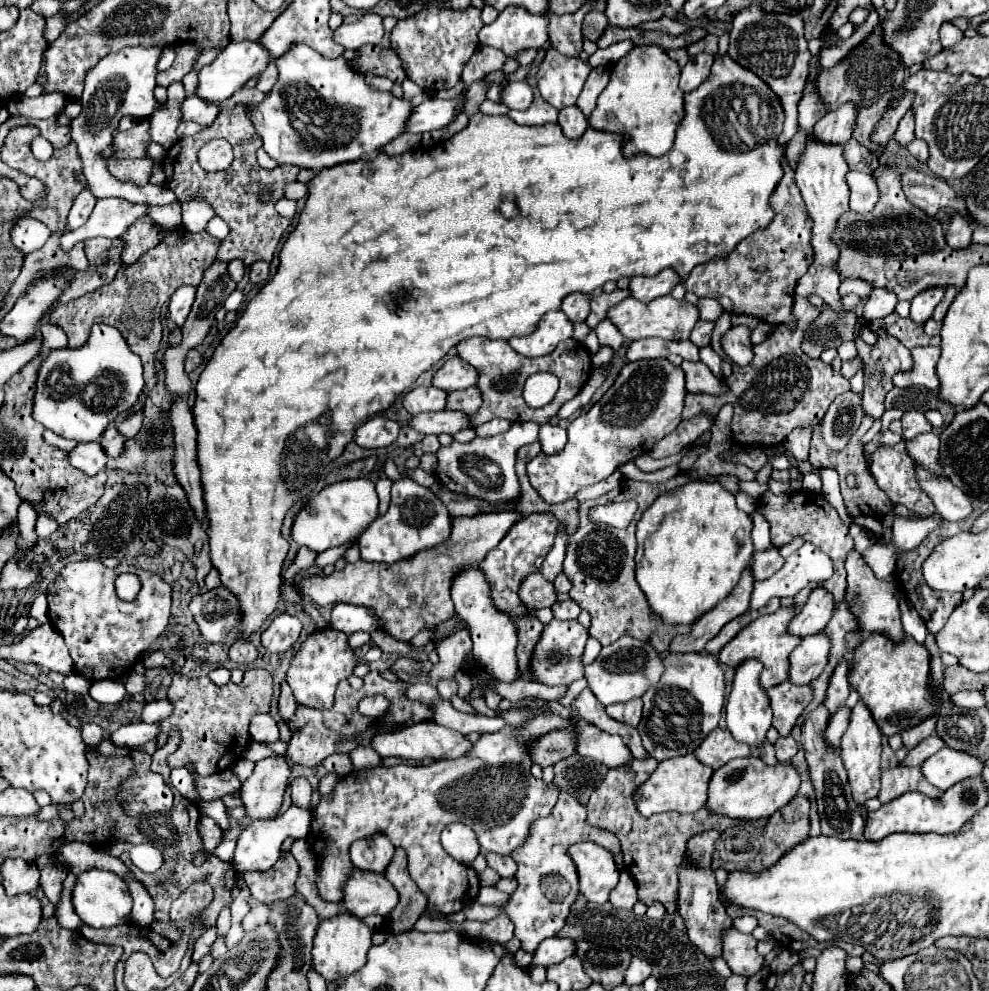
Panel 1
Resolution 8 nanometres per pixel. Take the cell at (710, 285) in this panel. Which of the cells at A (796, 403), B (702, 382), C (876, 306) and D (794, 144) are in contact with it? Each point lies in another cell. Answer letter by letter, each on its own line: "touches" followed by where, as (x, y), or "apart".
A: touches (791, 309)
B: apart
C: apart
D: touches (789, 165)

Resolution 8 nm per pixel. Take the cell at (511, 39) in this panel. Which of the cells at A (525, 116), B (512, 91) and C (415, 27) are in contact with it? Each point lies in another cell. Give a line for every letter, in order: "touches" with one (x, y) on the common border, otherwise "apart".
A: apart
B: apart
C: touches (478, 33)

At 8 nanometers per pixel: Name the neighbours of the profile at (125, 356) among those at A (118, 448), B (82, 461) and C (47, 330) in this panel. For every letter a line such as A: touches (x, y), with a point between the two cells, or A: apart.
A: touches (104, 430)
B: touches (88, 441)
C: touches (56, 348)

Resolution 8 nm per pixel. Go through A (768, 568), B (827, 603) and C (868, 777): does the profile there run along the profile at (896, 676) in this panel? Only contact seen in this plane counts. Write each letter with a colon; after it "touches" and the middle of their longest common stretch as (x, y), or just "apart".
A: apart
B: apart
C: touches (873, 718)

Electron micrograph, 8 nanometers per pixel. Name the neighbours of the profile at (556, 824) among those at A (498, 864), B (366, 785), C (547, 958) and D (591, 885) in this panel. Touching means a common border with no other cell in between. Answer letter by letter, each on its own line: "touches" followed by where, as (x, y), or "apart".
A: touches (516, 864)
B: touches (537, 820)
C: touches (543, 940)
D: touches (573, 860)

